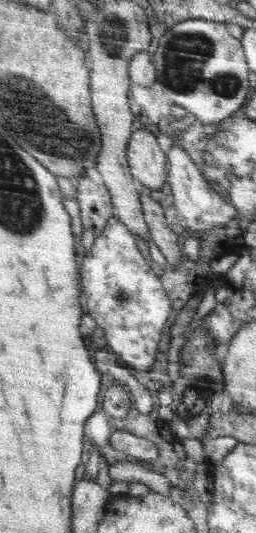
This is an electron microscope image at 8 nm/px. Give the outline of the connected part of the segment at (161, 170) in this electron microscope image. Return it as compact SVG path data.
M137 130L128 144L128 160L132 173L149 190L156 190L167 180L165 154L157 146L157 140L147 130Z

